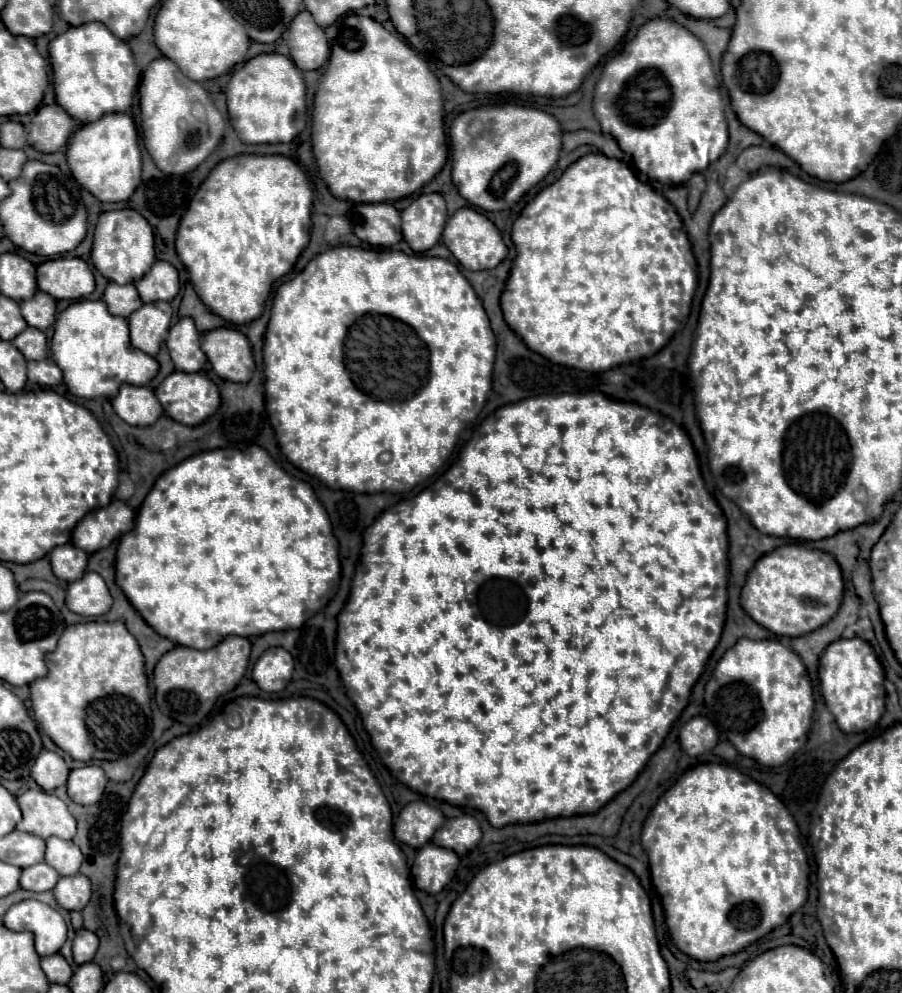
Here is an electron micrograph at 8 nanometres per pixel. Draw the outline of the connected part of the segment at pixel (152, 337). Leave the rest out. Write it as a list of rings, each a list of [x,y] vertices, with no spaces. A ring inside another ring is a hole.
[[[151,302],[143,304],[129,316],[131,344],[149,356],[155,356],[165,340],[165,334],[171,324],[171,304],[169,302]]]

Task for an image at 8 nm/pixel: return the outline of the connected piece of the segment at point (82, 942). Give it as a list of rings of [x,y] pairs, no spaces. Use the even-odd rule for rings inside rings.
[[[81,928],[73,940],[73,960],[75,964],[85,964],[85,962],[91,962],[95,952],[97,952],[97,946],[99,946],[99,940],[97,936],[91,932],[91,930],[85,930]]]

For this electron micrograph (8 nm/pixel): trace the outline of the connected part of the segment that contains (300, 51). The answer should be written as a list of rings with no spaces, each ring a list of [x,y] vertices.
[[[303,10],[295,16],[289,24],[287,32],[283,32],[283,40],[291,50],[291,58],[301,70],[317,70],[329,58],[329,42],[323,32],[313,20],[313,16]]]

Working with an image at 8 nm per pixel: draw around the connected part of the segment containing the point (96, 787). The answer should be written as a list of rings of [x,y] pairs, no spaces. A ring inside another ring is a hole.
[[[83,766],[71,770],[67,780],[69,798],[77,804],[95,804],[99,802],[107,784],[107,776],[99,766]]]

